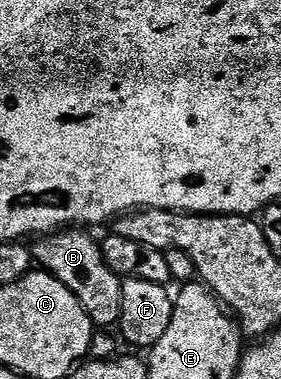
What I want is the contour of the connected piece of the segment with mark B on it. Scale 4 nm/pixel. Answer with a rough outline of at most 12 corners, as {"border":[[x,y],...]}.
{"border":[[85,229],[32,244],[94,328],[121,322],[120,275]]}

